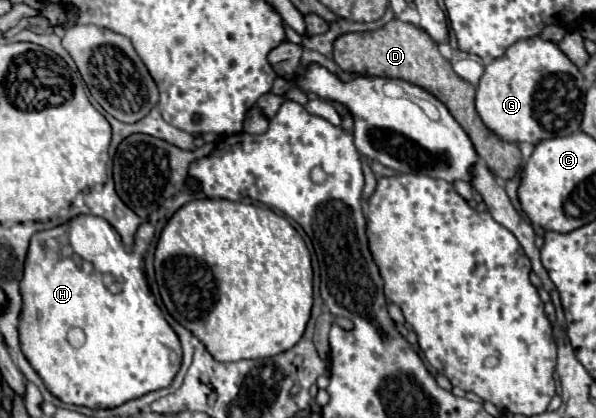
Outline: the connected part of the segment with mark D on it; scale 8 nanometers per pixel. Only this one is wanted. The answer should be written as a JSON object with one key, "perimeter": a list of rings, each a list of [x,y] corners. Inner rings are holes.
{"perimeter":[[[392,19],[376,31],[344,33],[334,41],[334,61],[342,71],[348,71],[348,73],[404,79],[408,83],[420,85],[422,89],[436,95],[448,107],[448,111],[464,127],[464,131],[468,133],[468,137],[472,139],[474,147],[476,147],[476,153],[486,161],[486,165],[492,173],[496,173],[500,179],[506,181],[520,167],[522,155],[520,155],[518,145],[498,139],[492,131],[488,131],[488,127],[484,127],[484,123],[474,107],[476,89],[454,73],[452,65],[440,55],[438,45],[424,29],[420,29],[412,23],[404,23],[400,19]]]}

